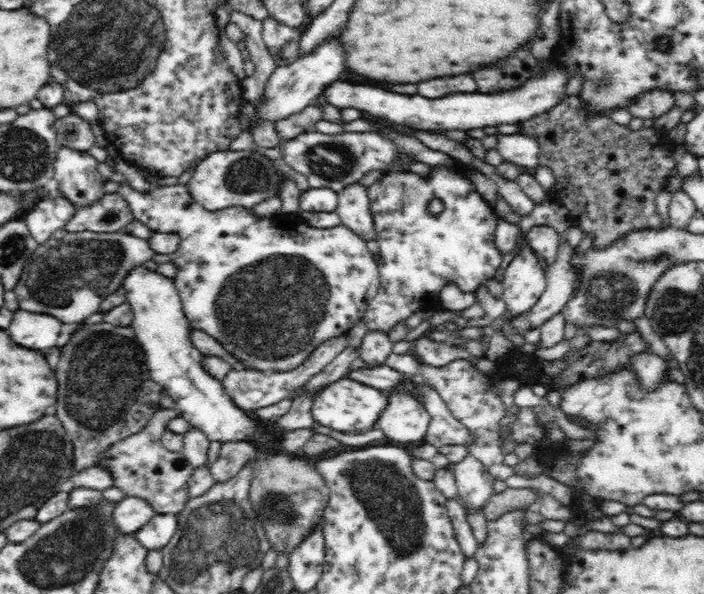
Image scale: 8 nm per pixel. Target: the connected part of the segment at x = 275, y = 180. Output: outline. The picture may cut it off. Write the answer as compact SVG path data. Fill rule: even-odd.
M250 149L212 152L195 166L186 186L190 197L209 212L223 211L231 207L252 209L256 204L279 196L279 188L287 176L278 171L272 161Z

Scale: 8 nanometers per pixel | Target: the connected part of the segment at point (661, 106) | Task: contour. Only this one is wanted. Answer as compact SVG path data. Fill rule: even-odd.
M654 89L650 93L642 93L628 105L627 110L633 117L648 120L648 118L656 119L666 114L668 110L674 108L674 105L675 100L672 93Z

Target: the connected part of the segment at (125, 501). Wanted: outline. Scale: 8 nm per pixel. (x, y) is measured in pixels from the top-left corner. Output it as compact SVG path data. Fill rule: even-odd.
M125 496L114 505L112 513L117 531L122 535L134 535L134 532L148 524L154 515L151 505L137 496Z

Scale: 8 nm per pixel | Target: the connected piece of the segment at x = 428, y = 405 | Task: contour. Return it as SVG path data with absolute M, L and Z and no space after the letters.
M416 383L415 394L419 398L428 414L431 416L430 428L426 430L425 442L429 442L437 449L448 444L467 446L472 437L469 430L453 417L448 405L441 399L438 391L430 385Z

